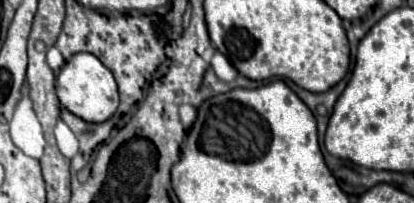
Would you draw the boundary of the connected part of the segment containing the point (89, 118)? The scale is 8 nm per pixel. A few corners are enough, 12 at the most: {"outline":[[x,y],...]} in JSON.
{"outline":[[88,52],[60,68],[60,104],[86,122],[118,108],[112,72]]}

